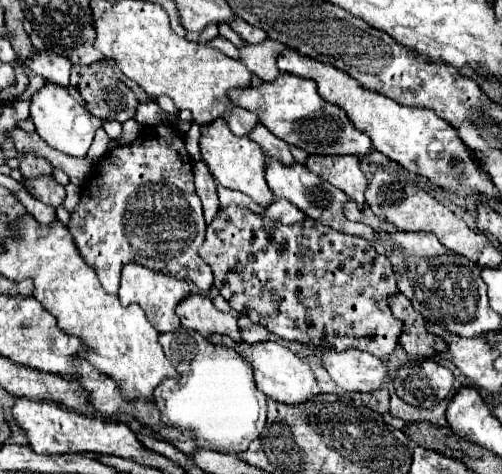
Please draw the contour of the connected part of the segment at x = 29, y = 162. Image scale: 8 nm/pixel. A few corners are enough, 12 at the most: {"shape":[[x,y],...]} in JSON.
{"shape":[[18,155],[26,179],[52,175],[52,165],[34,155]]}

